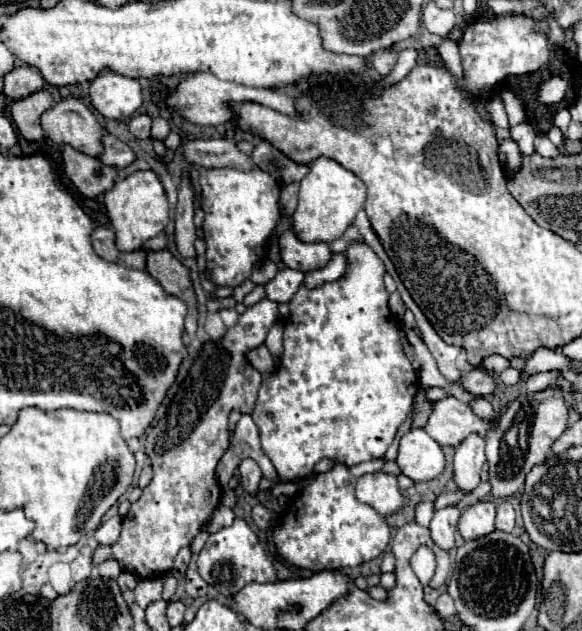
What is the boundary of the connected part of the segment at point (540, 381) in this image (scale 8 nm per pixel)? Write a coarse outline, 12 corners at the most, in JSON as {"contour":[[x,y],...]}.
{"contour":[[557,372],[527,376],[527,392],[539,392],[549,386]]}

